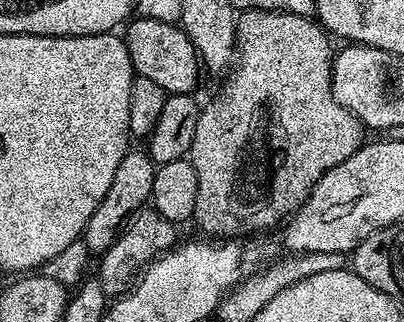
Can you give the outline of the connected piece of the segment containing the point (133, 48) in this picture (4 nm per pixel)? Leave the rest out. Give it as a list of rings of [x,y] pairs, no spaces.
[[[137,16],[124,25],[123,39],[136,75],[151,78],[151,82],[163,86],[167,94],[194,91],[193,87],[196,86],[201,72],[203,73],[203,65],[193,43],[176,23],[168,24],[155,18]]]

